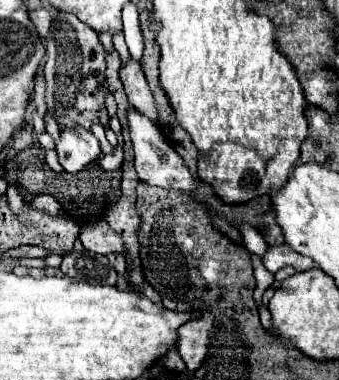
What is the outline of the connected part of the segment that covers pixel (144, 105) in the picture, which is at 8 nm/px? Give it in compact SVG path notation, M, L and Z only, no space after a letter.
M129 61L127 65L121 67L121 81L125 85L129 105L139 109L139 113L147 115L147 119L159 123L157 105L155 105L155 99L151 95L151 89L147 85L147 79L143 75L139 61Z

